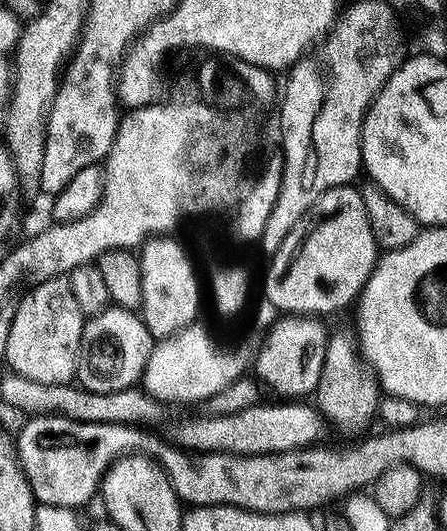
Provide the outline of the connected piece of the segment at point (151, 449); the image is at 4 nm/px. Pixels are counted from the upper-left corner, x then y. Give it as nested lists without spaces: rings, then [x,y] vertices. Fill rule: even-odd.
[[[34,417],[22,432],[16,435],[16,450],[18,463],[22,472],[28,477],[32,485],[32,493],[39,504],[47,503],[57,507],[69,507],[78,509],[81,503],[86,503],[90,498],[99,494],[102,479],[107,469],[122,455],[142,452],[157,460],[166,468],[170,482],[178,493],[179,499],[186,505],[197,505],[198,507],[241,507],[243,511],[257,511],[259,515],[280,515],[290,503],[294,495],[294,487],[298,487],[299,508],[318,507],[329,499],[341,500],[357,492],[359,488],[366,485],[366,467],[362,467],[362,455],[354,455],[349,447],[338,451],[329,451],[323,445],[315,446],[313,449],[299,449],[293,452],[294,459],[289,463],[289,458],[282,455],[226,455],[223,451],[211,451],[197,456],[193,463],[183,448],[173,442],[165,443],[154,435],[149,435],[149,430],[139,429],[134,425],[122,423],[76,423],[72,419],[61,417]]]

